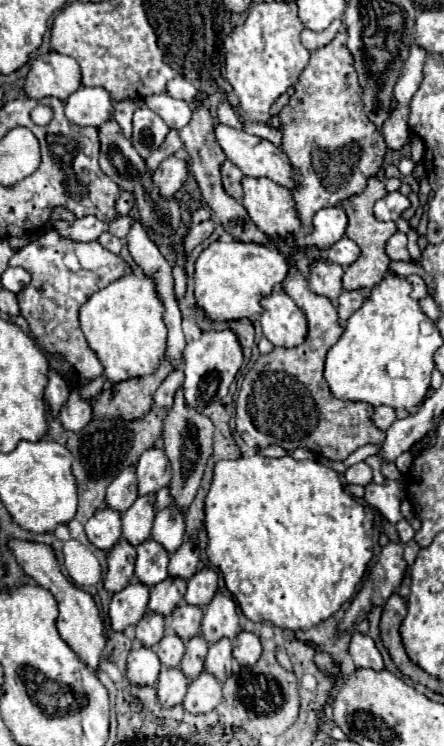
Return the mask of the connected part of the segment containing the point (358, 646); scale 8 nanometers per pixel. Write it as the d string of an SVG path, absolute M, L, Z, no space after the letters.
M354 632L348 652L350 652L356 668L372 668L376 672L384 670L384 660L382 660L382 656L380 656L380 652L374 646L374 640L370 636Z

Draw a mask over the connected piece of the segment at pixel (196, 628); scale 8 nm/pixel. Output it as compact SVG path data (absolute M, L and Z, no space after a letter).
M182 602L170 614L170 628L182 640L190 640L192 636L200 634L200 620L202 620L202 616L204 616L204 610L200 606L192 606L192 604Z

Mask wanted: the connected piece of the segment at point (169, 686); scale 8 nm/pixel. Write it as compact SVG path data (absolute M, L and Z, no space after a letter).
M162 668L158 676L158 698L162 706L170 708L174 704L180 704L186 696L188 678L180 668Z

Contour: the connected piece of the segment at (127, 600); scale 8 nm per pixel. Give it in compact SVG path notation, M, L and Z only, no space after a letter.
M132 580L126 588L116 592L110 602L110 622L112 628L122 632L128 624L136 624L148 608L150 588L138 580Z

